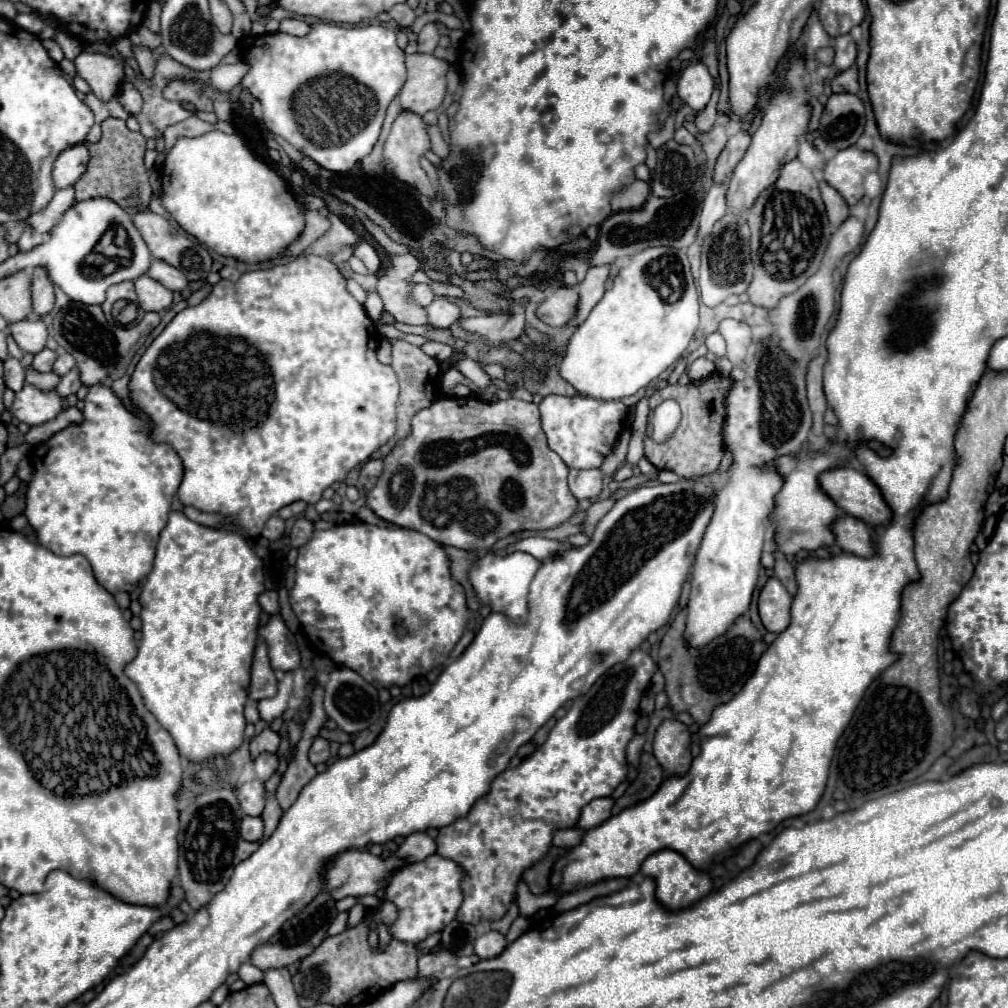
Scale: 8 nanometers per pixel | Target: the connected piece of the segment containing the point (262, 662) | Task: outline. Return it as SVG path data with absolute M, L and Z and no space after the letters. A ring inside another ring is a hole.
M258 641L256 653L254 653L254 665L252 665L252 683L250 683L250 699L260 701L266 697L276 695L276 675L270 667L268 659L268 647L264 641Z

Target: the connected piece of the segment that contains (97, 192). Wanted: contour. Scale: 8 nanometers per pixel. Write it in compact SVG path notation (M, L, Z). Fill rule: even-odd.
M106 119L102 123L102 137L98 143L84 145L90 151L90 161L86 173L76 181L76 201L80 199L92 199L92 197L108 197L120 203L124 211L130 215L148 211L148 203L152 197L152 189L148 183L148 171L144 167L144 151L146 151L146 139L142 133L130 131L122 119Z

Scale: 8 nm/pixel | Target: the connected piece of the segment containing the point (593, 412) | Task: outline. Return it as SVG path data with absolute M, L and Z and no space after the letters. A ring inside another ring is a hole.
M544 397L540 403L542 427L548 437L548 447L556 451L568 467L592 469L600 467L610 455L628 409L622 401L600 401L592 397Z

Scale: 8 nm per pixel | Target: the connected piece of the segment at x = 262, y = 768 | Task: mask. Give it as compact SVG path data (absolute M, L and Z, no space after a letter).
M264 753L254 761L254 771L260 781L268 781L276 769L278 769L278 759L272 753Z

